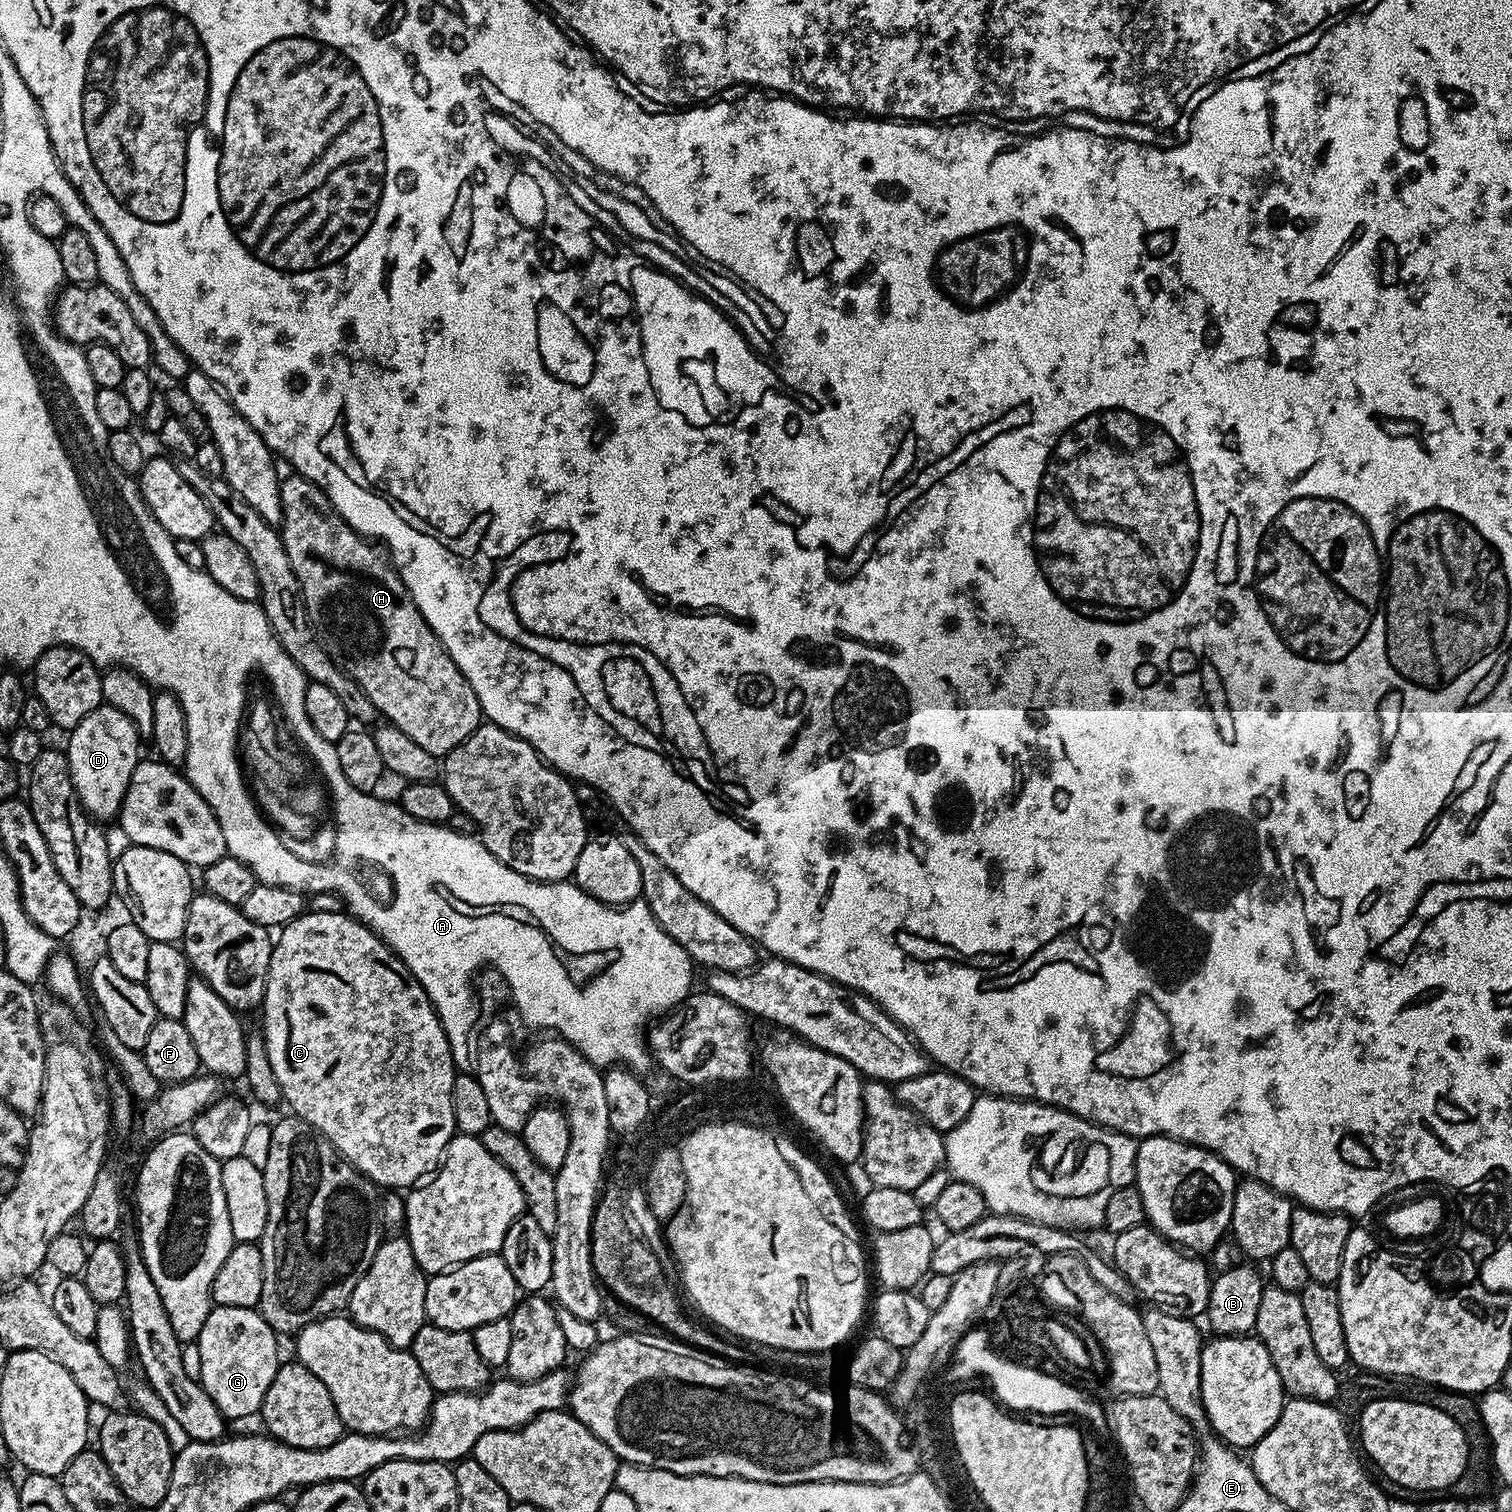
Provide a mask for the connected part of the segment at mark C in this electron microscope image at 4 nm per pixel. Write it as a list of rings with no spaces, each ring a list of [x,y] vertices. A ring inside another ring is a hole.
[[[305,911],[304,915],[299,916],[297,920],[285,924],[279,929],[272,945],[270,970],[262,1005],[263,1012],[262,1035],[266,1054],[270,1058],[270,1067],[274,1069],[274,1078],[278,1078],[283,1103],[285,1105],[288,1103],[292,1107],[289,1109],[295,1115],[303,1118],[315,1132],[321,1132],[345,1160],[350,1161],[361,1174],[381,1189],[408,1190],[417,1182],[423,1181],[429,1174],[435,1173],[444,1159],[448,1143],[452,1141],[453,1136],[457,1135],[452,1087],[454,1078],[458,1075],[458,1068],[452,1059],[448,1039],[435,1010],[432,1009],[426,990],[417,982],[414,974],[410,974],[408,967],[398,959],[395,952],[371,928],[367,928],[362,921],[347,911],[338,914]]]

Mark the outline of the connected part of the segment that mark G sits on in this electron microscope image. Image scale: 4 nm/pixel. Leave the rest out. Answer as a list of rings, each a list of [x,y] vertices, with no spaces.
[[[217,1304],[206,1318],[206,1326],[202,1326],[200,1338],[195,1341],[202,1354],[199,1382],[217,1410],[229,1421],[244,1420],[259,1413],[278,1367],[276,1340],[277,1333],[256,1308]]]

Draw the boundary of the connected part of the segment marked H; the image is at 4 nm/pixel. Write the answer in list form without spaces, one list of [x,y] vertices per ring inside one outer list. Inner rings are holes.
[[[288,474],[281,479],[278,531],[298,578],[308,623],[336,665],[374,702],[377,713],[402,734],[410,734],[422,750],[443,758],[480,727],[478,698],[414,606],[391,559],[328,507],[327,494],[306,477]]]

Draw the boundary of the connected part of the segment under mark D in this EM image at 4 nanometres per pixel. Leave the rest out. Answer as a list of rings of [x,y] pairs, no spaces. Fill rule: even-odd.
[[[101,703],[99,708],[86,714],[86,718],[82,718],[82,722],[78,722],[67,736],[68,773],[85,812],[100,822],[111,816],[112,819],[119,817],[124,792],[142,756],[142,738],[136,733],[136,724],[130,722],[122,710],[114,710],[108,704]]]

